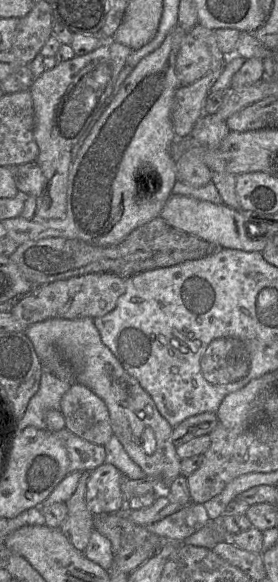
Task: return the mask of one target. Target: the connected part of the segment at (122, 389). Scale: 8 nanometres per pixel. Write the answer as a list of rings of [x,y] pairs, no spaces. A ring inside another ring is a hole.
[[[90,317],[78,318],[78,319],[62,319],[62,318],[53,318],[47,319],[42,322],[37,322],[35,324],[30,325],[25,334],[30,339],[35,349],[37,356],[39,357],[41,364],[44,370],[51,372],[60,380],[68,383],[80,383],[86,387],[88,387],[91,391],[93,391],[99,398],[103,400],[105,403],[110,423],[112,427],[113,434],[117,437],[121,445],[123,446],[125,452],[129,455],[129,457],[143,470],[145,477],[156,477],[160,479],[164,485],[163,492],[166,492],[168,485],[180,474],[180,459],[176,454],[176,446],[171,441],[171,433],[173,427],[169,424],[169,422],[159,413],[157,407],[151,398],[151,396],[141,387],[139,382],[130,376],[122,367],[117,358],[113,355],[113,353],[109,350],[109,348],[104,345],[101,340],[100,333],[94,324],[94,319]]]

